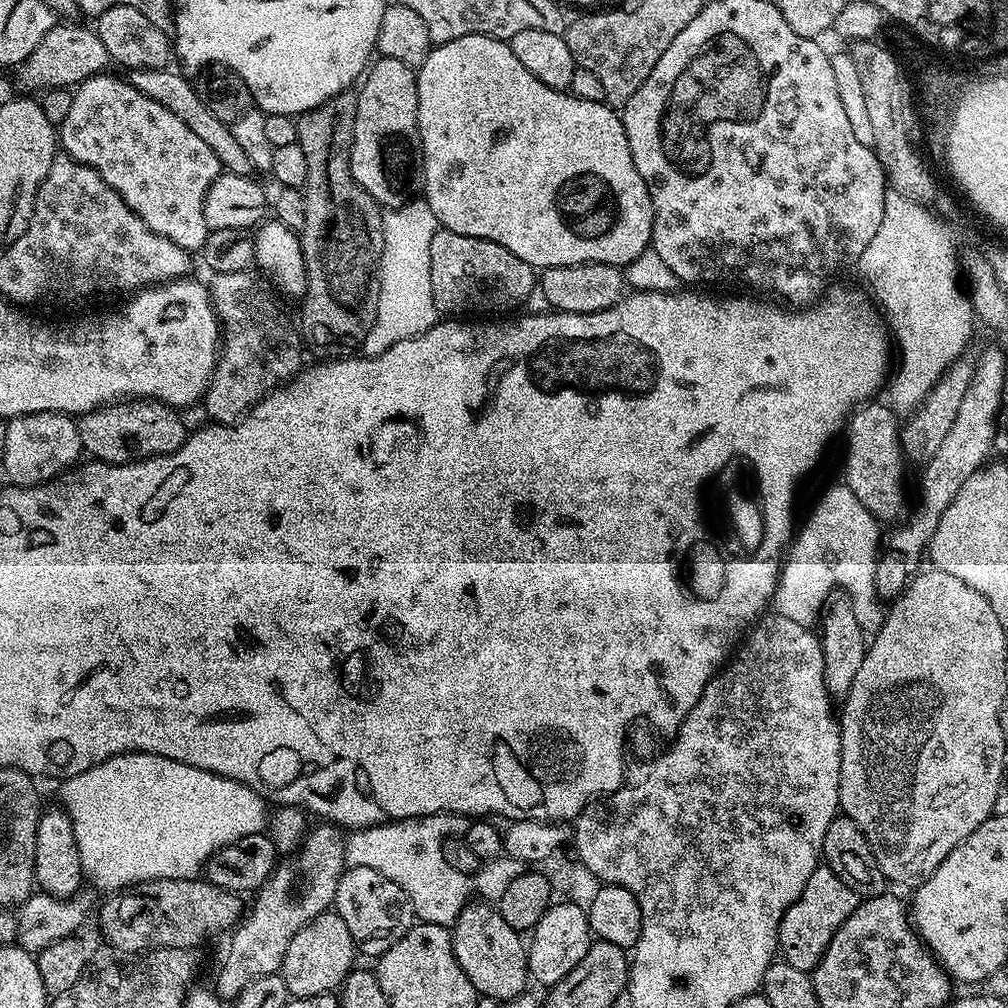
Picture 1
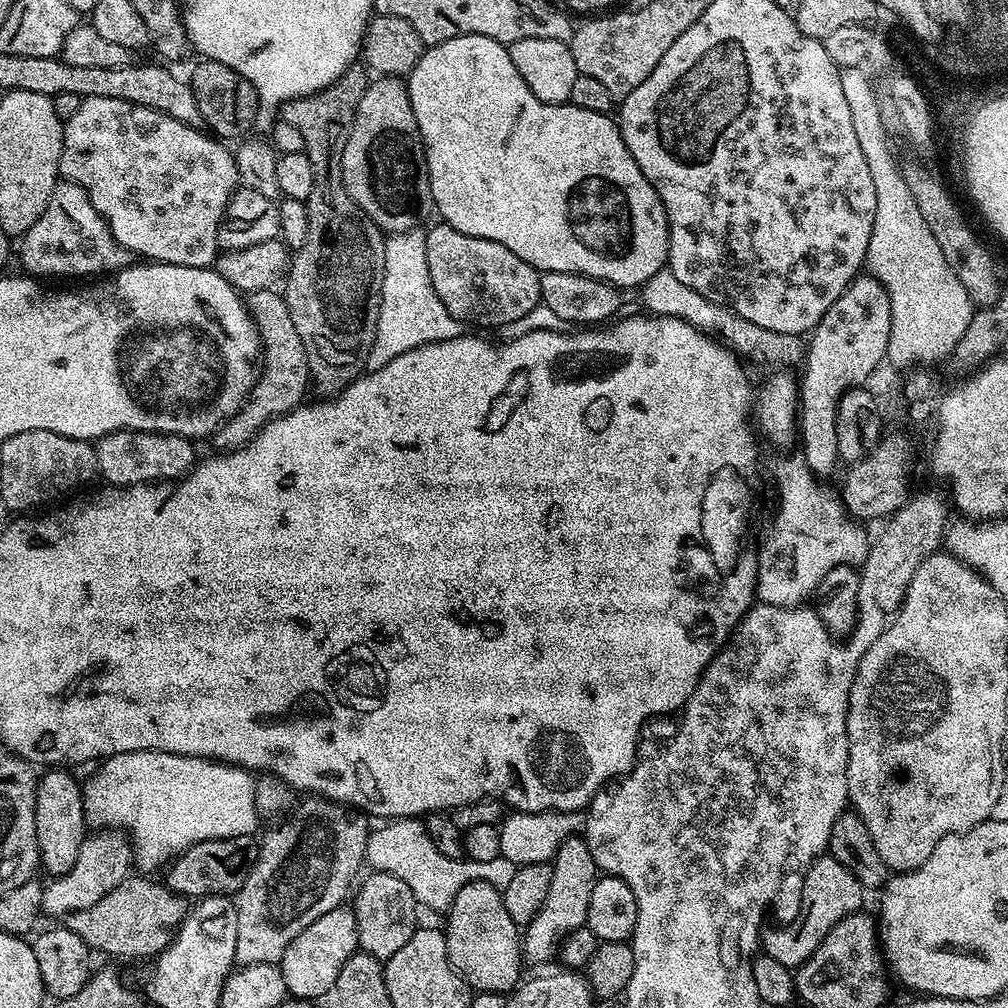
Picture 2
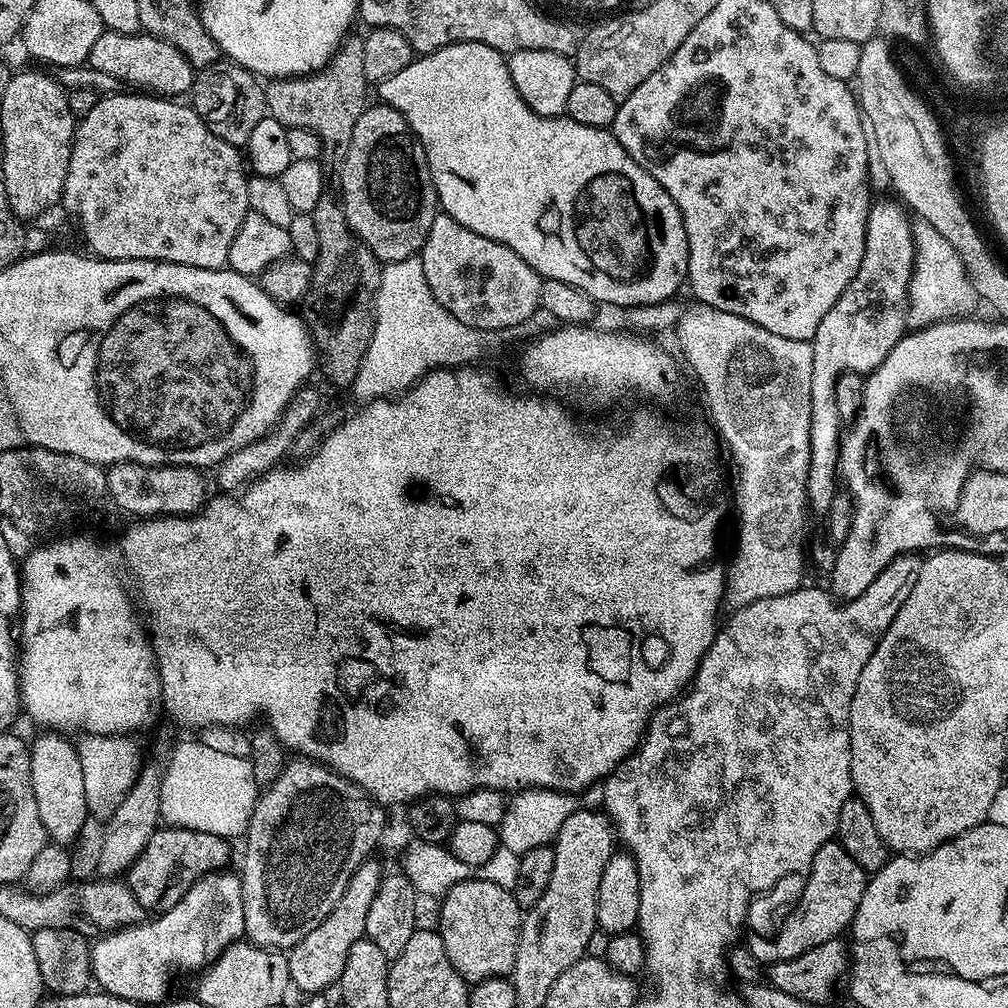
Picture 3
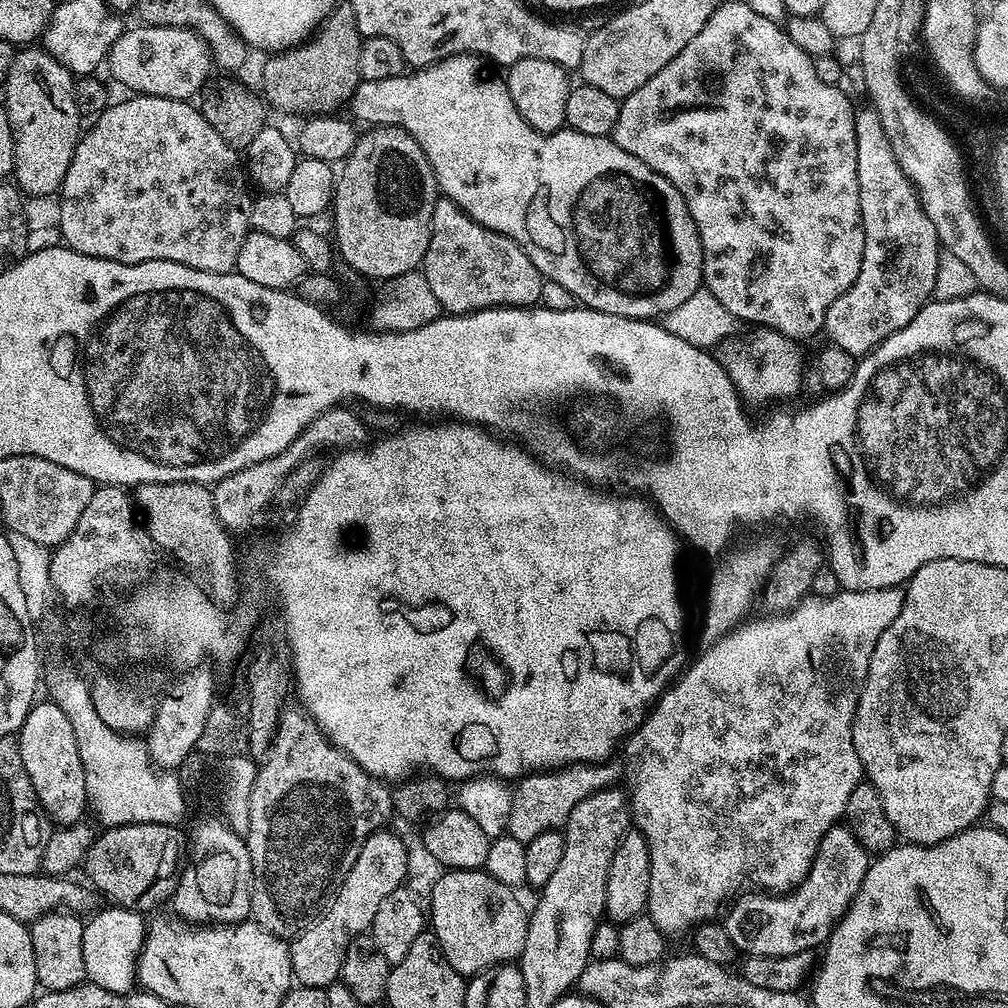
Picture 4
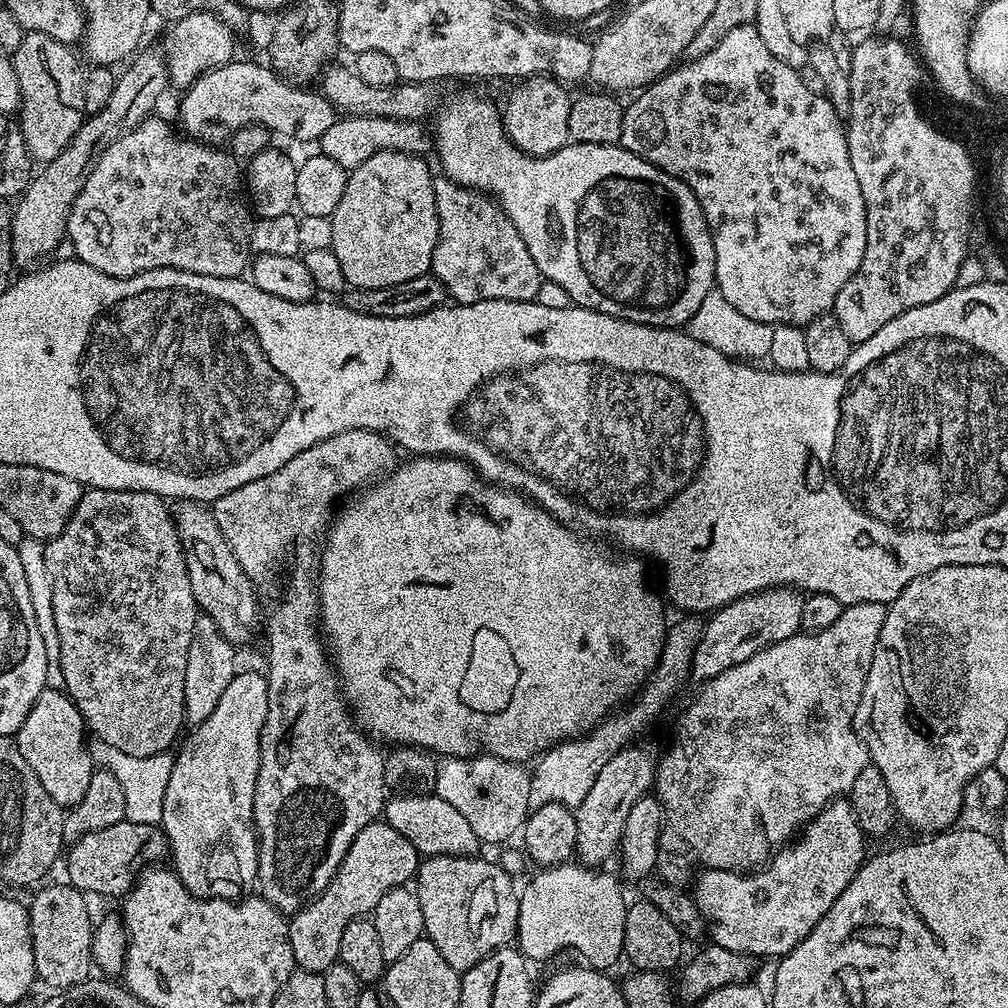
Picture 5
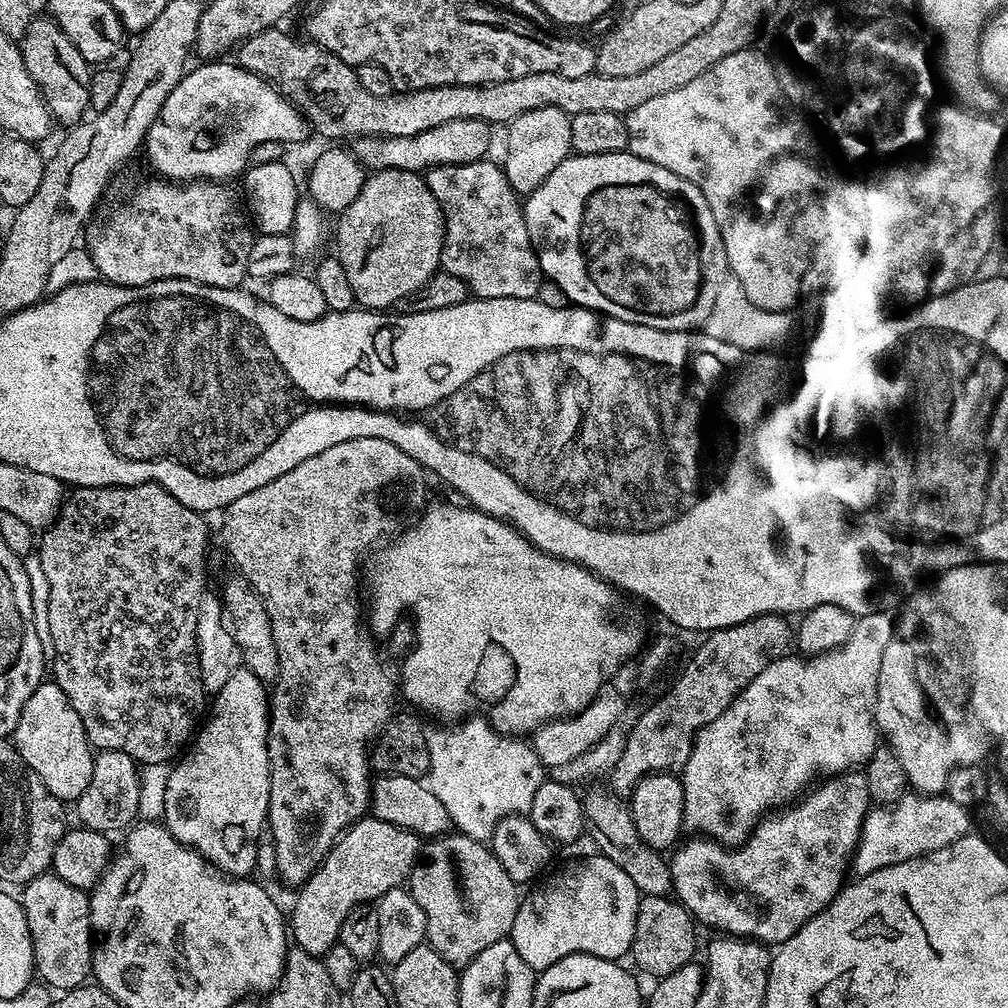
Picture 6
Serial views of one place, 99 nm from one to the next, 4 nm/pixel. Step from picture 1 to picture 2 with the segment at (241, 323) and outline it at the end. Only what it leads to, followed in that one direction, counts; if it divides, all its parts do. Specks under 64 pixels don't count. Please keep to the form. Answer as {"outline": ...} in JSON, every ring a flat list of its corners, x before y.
{"outline":[[272,288,249,292,246,296,246,307,260,335,262,367,259,369,256,385,252,388,252,395,214,434,214,441,216,440,217,446,220,447,217,449,220,450,243,448,275,416,285,416,292,409,299,408,305,399,304,391,307,390,308,384,310,388,306,346,302,346,302,338,298,338,298,329,290,318,290,310,283,295]]}

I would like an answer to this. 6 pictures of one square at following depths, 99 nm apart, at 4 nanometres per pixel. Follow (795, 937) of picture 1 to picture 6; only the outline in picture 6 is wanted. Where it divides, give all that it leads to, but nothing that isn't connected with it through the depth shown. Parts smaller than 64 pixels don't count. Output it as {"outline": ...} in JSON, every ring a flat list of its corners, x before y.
{"outline":[[860,770,829,775,823,782,825,784,817,783,791,806,765,815,739,846,725,846,711,838,694,838,698,840,681,843,671,853,672,892,691,917,700,924,717,928,715,931,720,934,759,940,765,946,779,946,798,934,810,918,818,915,840,893,846,883,844,871,849,871,864,818,870,811,870,797,866,778]]}

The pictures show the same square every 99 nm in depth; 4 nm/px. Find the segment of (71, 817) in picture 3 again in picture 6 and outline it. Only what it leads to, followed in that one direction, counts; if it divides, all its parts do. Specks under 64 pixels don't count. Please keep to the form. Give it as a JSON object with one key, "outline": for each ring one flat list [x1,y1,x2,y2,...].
{"outline":[[42,682,26,698,20,711,18,726,14,733,14,743,18,754,42,778,42,786,54,794,61,802,75,802,90,786,90,774,94,749,88,743,88,735,78,718,78,710,70,706,70,698,54,682]]}

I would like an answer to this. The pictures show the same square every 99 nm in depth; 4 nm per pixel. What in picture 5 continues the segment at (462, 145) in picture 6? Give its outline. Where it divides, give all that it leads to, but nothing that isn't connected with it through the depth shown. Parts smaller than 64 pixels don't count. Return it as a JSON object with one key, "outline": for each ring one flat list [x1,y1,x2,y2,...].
{"outline":[[349,116,338,118,330,130,321,134,318,141,319,155,338,162,338,166,349,170,362,166,366,158,374,158,379,152,427,153,430,148,430,132,419,120,391,120,381,116]]}

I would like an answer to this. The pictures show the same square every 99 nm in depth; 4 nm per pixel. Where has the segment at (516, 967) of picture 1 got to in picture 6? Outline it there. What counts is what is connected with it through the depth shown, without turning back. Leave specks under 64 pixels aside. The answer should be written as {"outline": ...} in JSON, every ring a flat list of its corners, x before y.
{"outline":[[461,834,429,839,421,847,406,887,426,914,427,943,457,970,482,954,486,946,511,937,522,899,521,893,516,893,518,885,502,870,491,847]]}

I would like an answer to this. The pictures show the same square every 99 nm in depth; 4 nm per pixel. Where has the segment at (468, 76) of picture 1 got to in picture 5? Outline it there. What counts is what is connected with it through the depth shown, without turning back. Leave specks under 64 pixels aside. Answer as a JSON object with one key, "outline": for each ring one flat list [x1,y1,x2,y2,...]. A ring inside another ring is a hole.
{"outline":[[233,59,232,63,224,64,220,68,210,70,202,74,183,93,180,100,180,124,183,135,190,136,194,140,200,140,203,144,220,146,231,137,239,128,245,128,251,124,261,124,269,132,277,137,289,136,292,140,319,141,321,134,330,130,338,119,336,107,328,101,319,91,307,92,307,87,291,88,287,79,276,75,275,71,267,63,255,64,252,60],[468,92,465,96,454,97,448,105,446,104,435,113,436,132,434,128,434,152,436,148,436,156,444,167,443,175,464,188,472,188,476,192,491,196,500,205,500,209,510,218,510,222,514,222,518,234,522,234,522,242,526,242,526,250,530,250,530,258,534,258,543,279,558,282,558,286,562,286,562,290,570,294,573,305,581,308,593,308,595,312,619,320,629,320,635,324,651,324,654,328,676,330,687,325,688,320,698,310,698,306,702,305,704,297,708,292,713,291,716,271,712,231,708,229,708,223,702,214,702,206,698,206,698,198,694,198,694,194,685,186,683,180,666,174,661,168,655,168,650,162,638,158,632,152,627,152,619,144,569,142,549,156,528,156,514,147,512,141,508,139,502,123,501,109,497,105,495,108,486,97,475,96,474,93]]}

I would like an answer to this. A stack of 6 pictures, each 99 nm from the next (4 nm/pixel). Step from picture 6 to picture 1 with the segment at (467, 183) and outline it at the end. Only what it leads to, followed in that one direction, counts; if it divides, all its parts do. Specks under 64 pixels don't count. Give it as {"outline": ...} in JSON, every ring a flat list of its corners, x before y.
{"outline":[[440,228,430,241,430,286,437,313,451,314,456,318,488,318,493,314,511,313,508,311,519,304,520,307,527,305,530,294,538,287,538,272,526,262,522,262,518,254,510,254,506,246,498,246,498,242,458,234,449,228]]}

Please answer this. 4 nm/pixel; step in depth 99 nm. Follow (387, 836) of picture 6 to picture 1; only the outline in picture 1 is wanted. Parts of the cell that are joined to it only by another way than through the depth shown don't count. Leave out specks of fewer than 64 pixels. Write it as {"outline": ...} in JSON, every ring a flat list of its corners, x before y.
{"outline":[[329,910,315,916,309,924,302,926,302,930,298,930,298,934,294,934,294,938,290,938,279,975,284,977,289,997,292,998,335,993,348,973,353,971,356,956,358,949,350,930,346,930,346,922,342,922,336,911]]}

